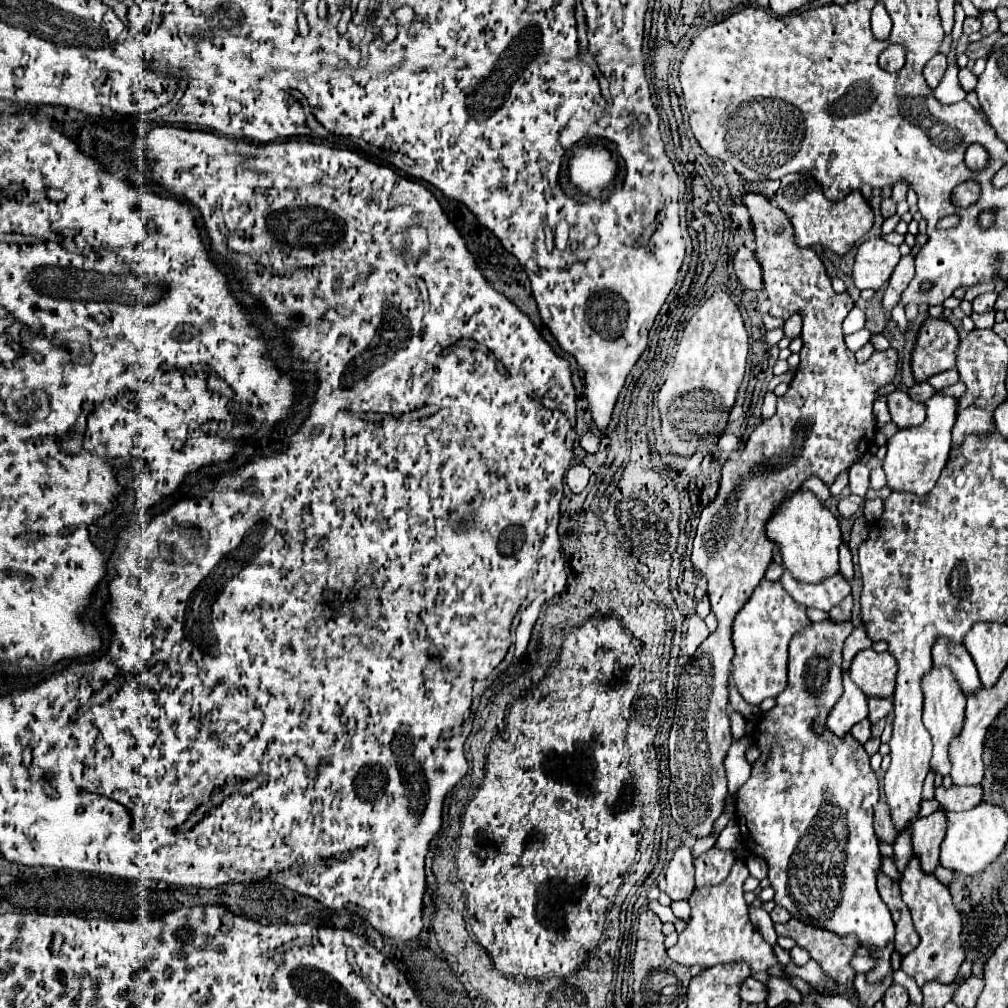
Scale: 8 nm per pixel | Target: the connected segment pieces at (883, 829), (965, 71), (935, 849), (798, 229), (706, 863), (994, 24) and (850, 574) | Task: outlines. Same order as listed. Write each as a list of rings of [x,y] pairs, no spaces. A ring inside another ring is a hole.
[[[876,803],[876,807],[874,807],[874,829],[876,829],[876,837],[880,841],[886,841],[886,843],[894,845],[896,827],[892,827],[892,817],[890,817],[888,803]]]
[[[962,67],[958,77],[960,77],[960,85],[964,87],[964,91],[972,91],[972,89],[976,87],[976,79],[978,79],[978,77],[976,77],[968,67]]]
[[[940,807],[928,817],[916,819],[912,825],[912,843],[914,843],[914,853],[920,857],[922,869],[926,873],[932,873],[938,865],[938,853],[940,853],[940,843],[946,835],[946,811]]]
[[[802,173],[782,177],[782,185],[774,195],[774,203],[788,215],[794,227],[796,243],[800,247],[820,245],[824,249],[834,251],[836,255],[846,255],[854,247],[854,243],[870,231],[874,223],[874,213],[860,191],[852,191],[850,195],[846,195],[846,199],[842,199],[842,213],[830,213],[832,201],[824,197],[822,187],[816,183],[816,179]]]
[[[710,849],[700,859],[694,861],[696,867],[696,887],[720,885],[734,865],[734,853]]]
[[[984,11],[984,13],[980,15],[980,19],[982,19],[982,29],[980,29],[980,33],[982,33],[984,37],[998,31],[1000,21],[998,21],[998,17],[996,17],[994,11]]]
[[[843,542],[839,549],[839,561],[840,561],[840,573],[847,580],[851,580],[854,577],[854,565],[852,562],[852,554],[848,546]]]

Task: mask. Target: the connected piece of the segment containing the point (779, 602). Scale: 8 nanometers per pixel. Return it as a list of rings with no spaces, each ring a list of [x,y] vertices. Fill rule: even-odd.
[[[762,581],[748,603],[734,619],[732,641],[736,657],[732,661],[732,677],[740,695],[750,705],[760,705],[768,697],[776,697],[786,687],[788,679],[788,645],[794,635],[810,627],[812,621],[806,615],[806,607],[796,603],[778,581]]]

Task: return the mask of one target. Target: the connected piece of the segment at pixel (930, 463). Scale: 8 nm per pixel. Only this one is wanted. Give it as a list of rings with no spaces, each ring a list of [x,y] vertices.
[[[936,393],[926,403],[926,421],[918,427],[900,429],[888,441],[888,453],[883,461],[886,471],[886,487],[898,493],[914,493],[918,497],[928,497],[936,485],[950,453],[950,431],[956,421],[956,399]]]

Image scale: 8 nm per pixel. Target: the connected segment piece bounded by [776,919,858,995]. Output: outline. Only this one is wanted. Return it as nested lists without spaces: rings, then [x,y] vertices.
[[[798,919],[778,923],[776,931],[778,935],[792,937],[800,947],[810,953],[814,961],[822,965],[822,969],[838,983],[836,994],[842,995],[844,989],[852,987],[854,971],[850,967],[850,959],[854,957],[854,949],[858,947],[858,939],[854,935],[838,937],[830,931],[804,925]]]

